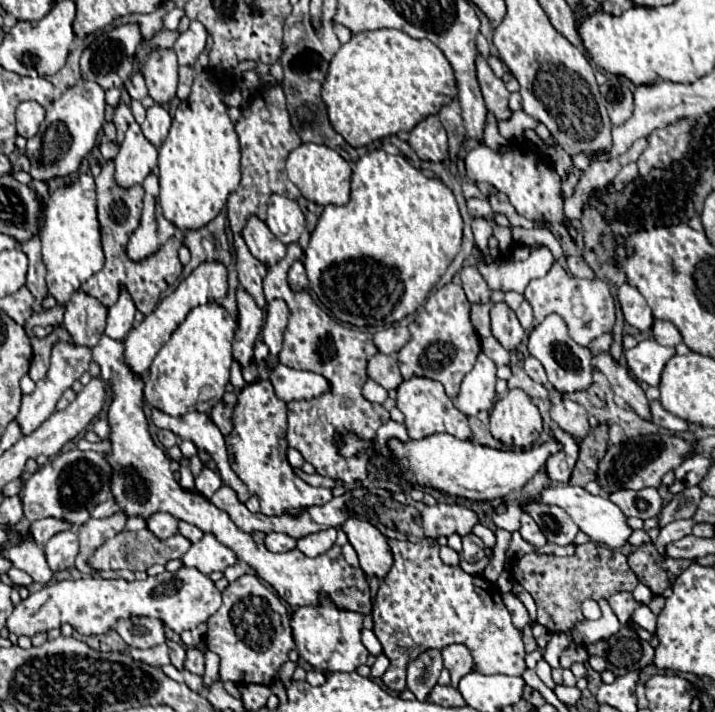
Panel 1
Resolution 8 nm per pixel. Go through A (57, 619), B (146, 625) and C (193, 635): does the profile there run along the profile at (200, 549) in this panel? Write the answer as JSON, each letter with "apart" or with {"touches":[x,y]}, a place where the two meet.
{"A":{"touches":[196,568]},"B":"apart","C":"apart"}

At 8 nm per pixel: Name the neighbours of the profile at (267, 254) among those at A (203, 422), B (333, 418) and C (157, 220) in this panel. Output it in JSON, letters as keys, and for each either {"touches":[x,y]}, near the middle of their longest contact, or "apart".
{"A":"apart","B":{"touches":[281,259]},"C":"apart"}

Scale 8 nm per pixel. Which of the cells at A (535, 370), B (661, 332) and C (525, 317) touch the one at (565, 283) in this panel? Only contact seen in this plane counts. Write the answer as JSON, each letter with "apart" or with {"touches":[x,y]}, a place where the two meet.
{"A":"apart","B":"apart","C":{"touches":[532,310]}}

